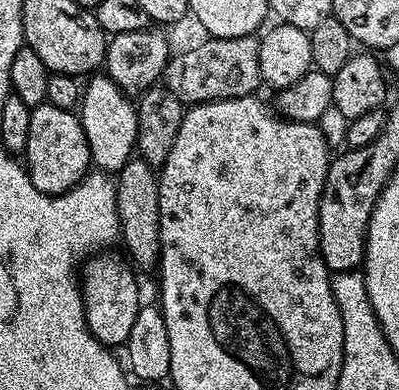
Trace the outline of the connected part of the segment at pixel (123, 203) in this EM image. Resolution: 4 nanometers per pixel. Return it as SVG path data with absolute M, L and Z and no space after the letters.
M132 158L114 177L115 197L121 242L127 246L130 261L140 269L154 269L159 263L161 250L161 202L159 201L159 178L156 169L142 158Z

